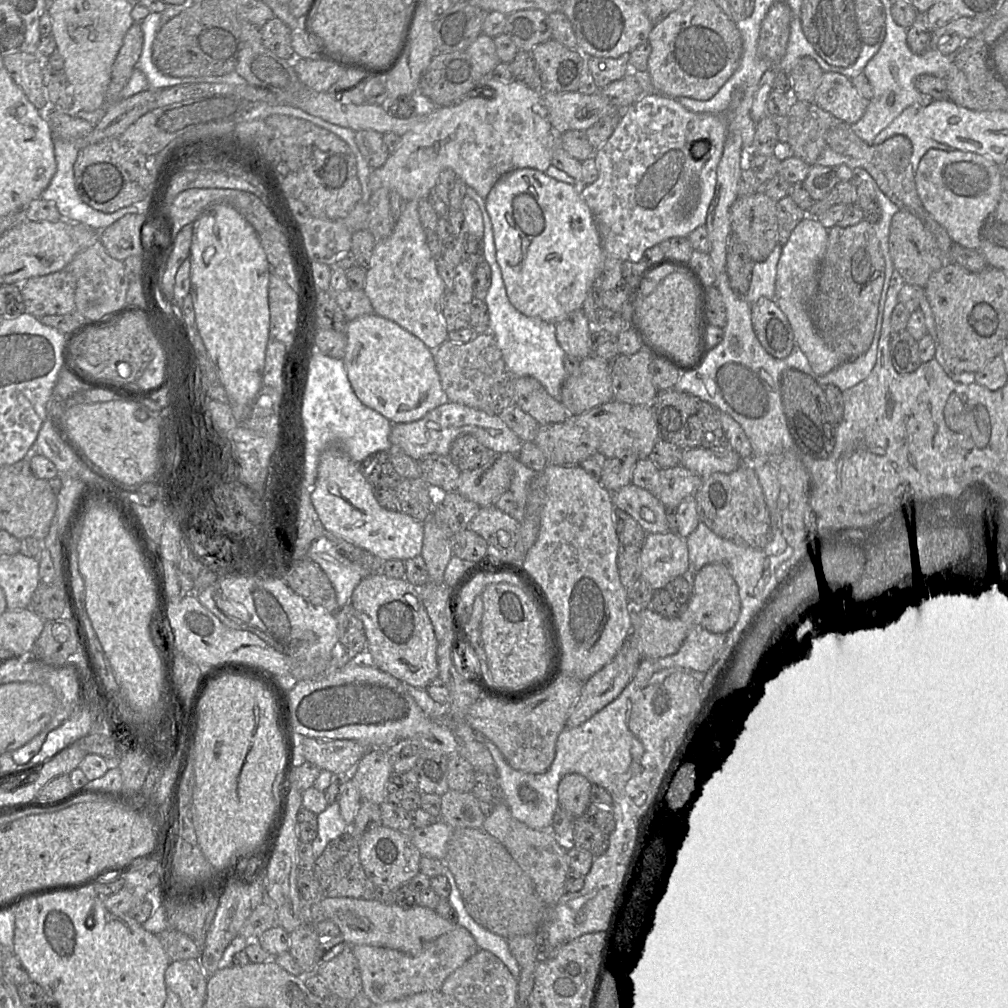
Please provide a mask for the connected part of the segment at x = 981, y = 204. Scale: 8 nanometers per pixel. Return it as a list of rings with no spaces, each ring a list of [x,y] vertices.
[[[956,149],[928,150],[915,171],[918,196],[926,211],[947,231],[954,244],[971,249],[979,248],[981,227],[999,203],[1003,178],[1000,166],[991,159],[977,153]]]

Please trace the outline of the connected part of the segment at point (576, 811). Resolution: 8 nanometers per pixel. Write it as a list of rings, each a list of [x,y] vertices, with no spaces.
[[[571,773],[565,775],[558,785],[559,808],[573,817],[584,815],[590,804],[591,783],[582,775]]]

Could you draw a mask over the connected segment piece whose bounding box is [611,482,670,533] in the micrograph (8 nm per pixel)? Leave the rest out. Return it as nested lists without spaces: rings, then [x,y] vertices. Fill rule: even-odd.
[[[631,482],[611,493],[614,507],[628,513],[646,533],[665,533],[670,530],[665,506],[653,492]]]

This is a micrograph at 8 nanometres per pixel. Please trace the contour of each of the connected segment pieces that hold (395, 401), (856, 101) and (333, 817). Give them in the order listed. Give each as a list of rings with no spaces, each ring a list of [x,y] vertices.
[[[377,314],[349,322],[344,365],[357,398],[393,425],[423,418],[445,401],[440,377],[430,350],[419,338]]]
[[[826,72],[816,91],[814,102],[836,118],[853,125],[864,115],[869,100],[843,74]]]
[[[338,802],[328,805],[323,812],[317,815],[317,820],[318,834],[311,842],[315,858],[323,853],[331,840],[348,830],[348,825],[341,816]]]

